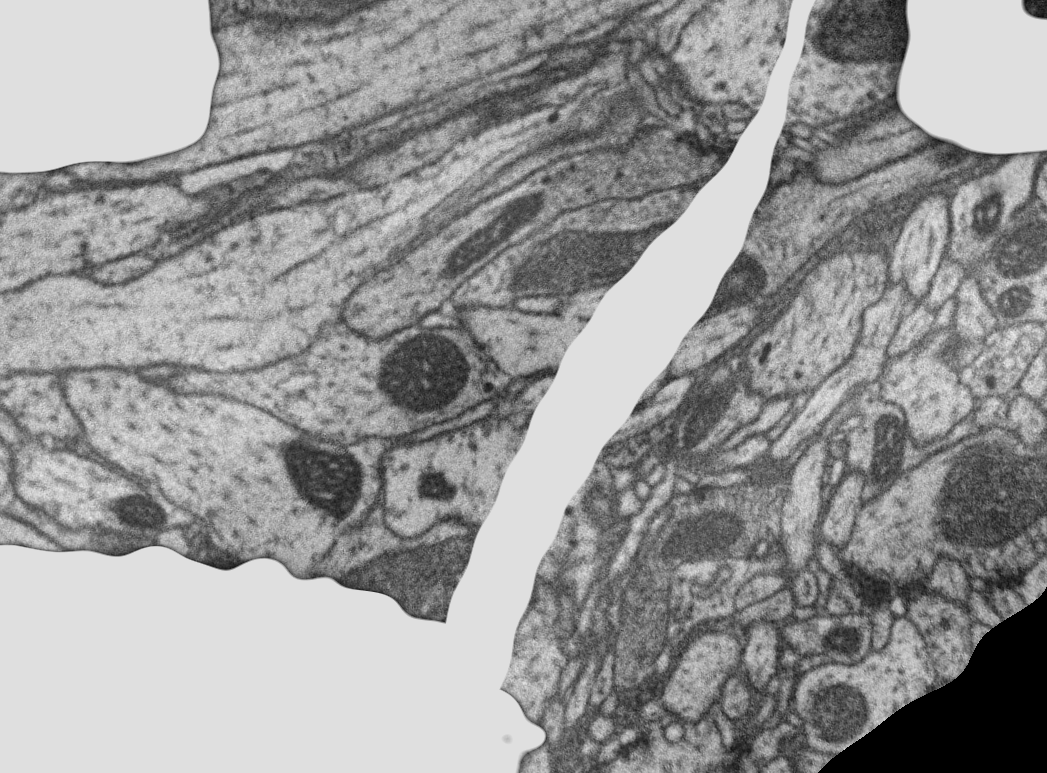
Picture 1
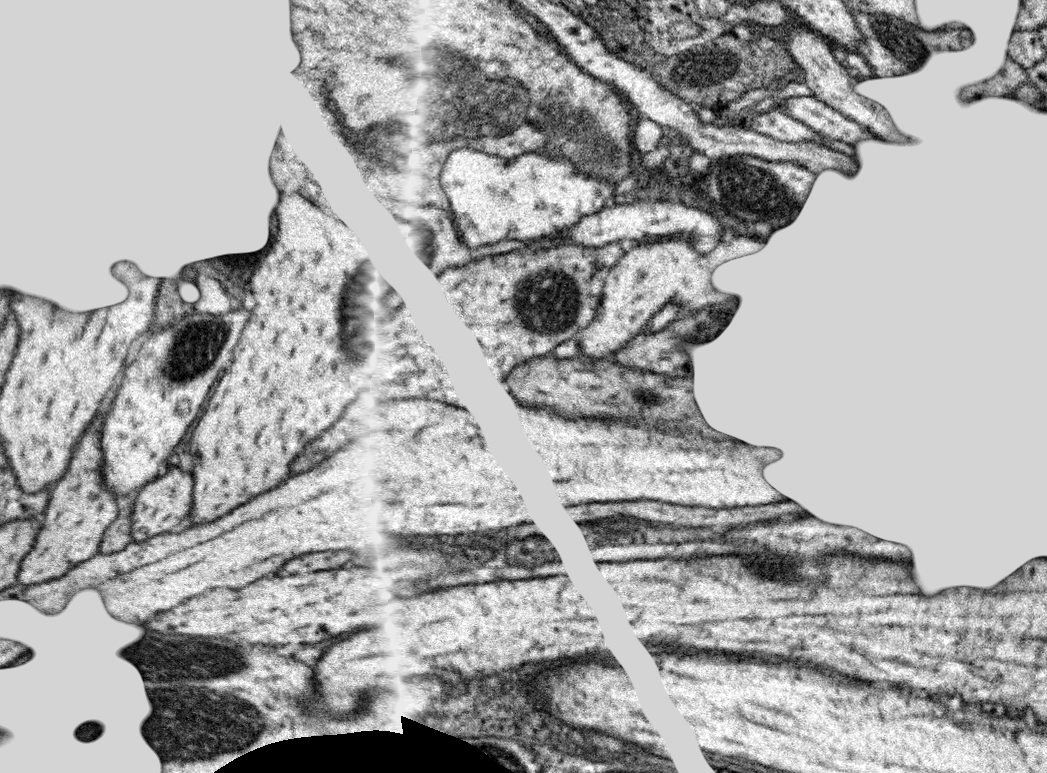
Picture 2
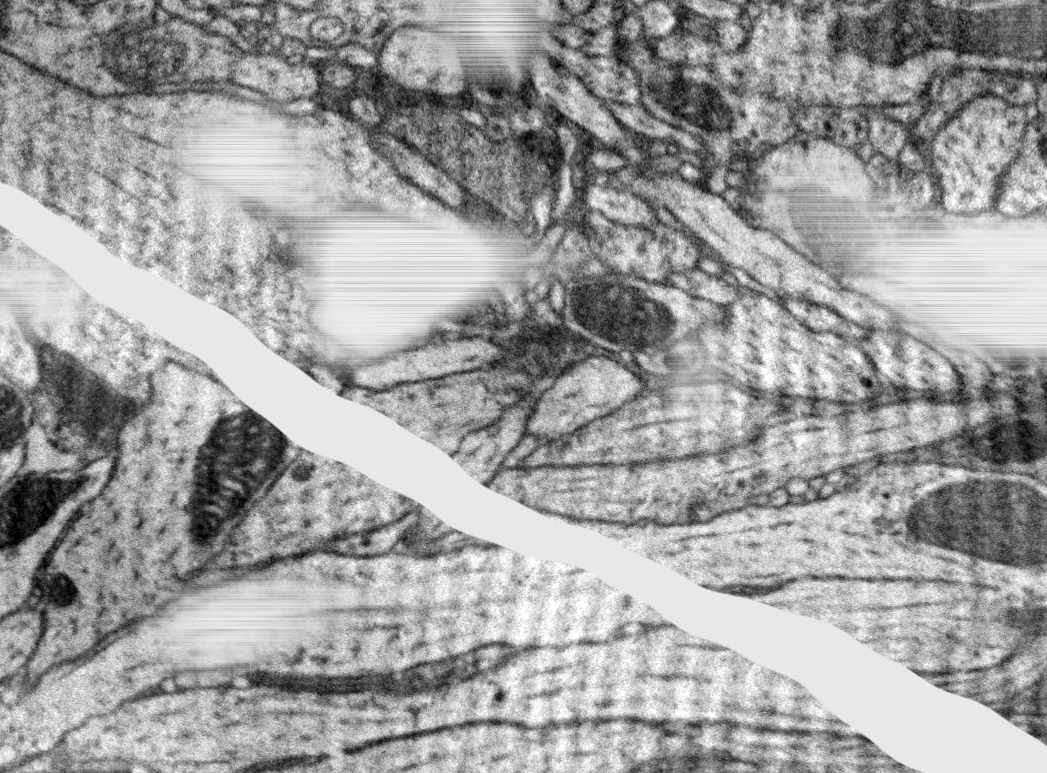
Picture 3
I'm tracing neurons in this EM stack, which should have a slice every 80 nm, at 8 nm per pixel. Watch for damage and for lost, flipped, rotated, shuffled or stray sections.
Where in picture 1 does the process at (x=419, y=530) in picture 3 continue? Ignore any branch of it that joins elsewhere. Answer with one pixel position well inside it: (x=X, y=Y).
(x=523, y=345)

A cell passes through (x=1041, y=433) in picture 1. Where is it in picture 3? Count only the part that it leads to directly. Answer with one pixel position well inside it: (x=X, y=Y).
(x=888, y=138)

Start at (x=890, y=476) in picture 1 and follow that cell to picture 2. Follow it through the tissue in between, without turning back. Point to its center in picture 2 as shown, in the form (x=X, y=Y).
(x=909, y=61)

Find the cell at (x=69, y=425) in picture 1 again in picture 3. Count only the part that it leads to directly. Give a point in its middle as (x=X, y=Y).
(x=6, y=648)

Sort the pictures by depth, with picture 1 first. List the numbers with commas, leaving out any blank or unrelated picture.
1, 2, 3

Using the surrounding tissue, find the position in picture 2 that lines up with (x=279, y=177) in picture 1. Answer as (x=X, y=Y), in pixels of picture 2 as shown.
(x=485, y=557)

